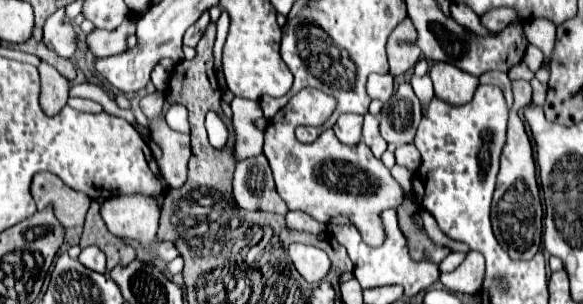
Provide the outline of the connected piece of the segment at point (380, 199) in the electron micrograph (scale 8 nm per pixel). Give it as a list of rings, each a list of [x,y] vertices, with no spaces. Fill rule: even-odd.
[[[281,109],[274,115],[274,125],[264,131],[264,155],[272,167],[276,189],[288,209],[304,211],[324,225],[332,223],[352,223],[364,243],[370,247],[380,247],[384,243],[384,225],[380,223],[380,213],[390,207],[400,207],[404,201],[404,189],[390,175],[372,151],[358,143],[354,147],[338,141],[332,129],[326,129],[312,145],[304,145],[296,139],[292,109]]]

